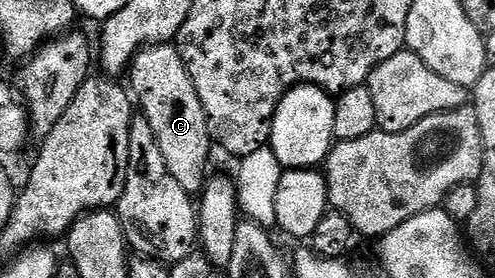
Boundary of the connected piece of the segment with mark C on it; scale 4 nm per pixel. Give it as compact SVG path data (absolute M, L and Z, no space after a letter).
M173 44L146 46L133 57L133 65L127 71L128 78L140 113L155 131L155 140L159 140L159 152L163 152L171 176L175 176L183 192L200 195L205 189L205 169L209 166L209 153L215 150L215 143L209 134L199 92L195 92L195 84L191 84L191 76L183 64L183 56L179 56Z

